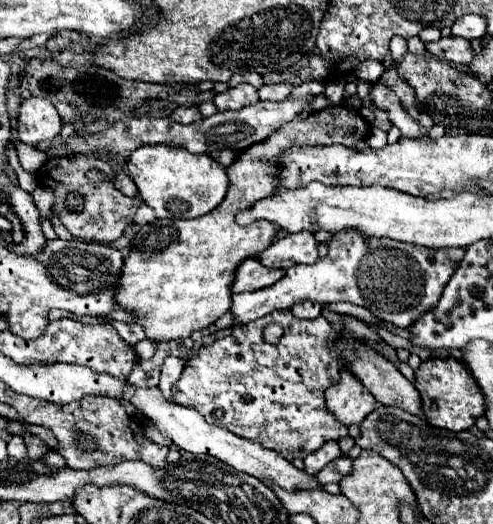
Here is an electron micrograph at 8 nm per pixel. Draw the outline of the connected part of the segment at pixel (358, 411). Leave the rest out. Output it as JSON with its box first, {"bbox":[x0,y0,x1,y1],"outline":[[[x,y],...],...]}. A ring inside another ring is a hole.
{"bbox":[326,369,376,425],"outline":[[[346,369],[340,371],[340,383],[326,389],[326,409],[342,425],[360,423],[372,409],[376,409],[376,399],[368,389]]]}

